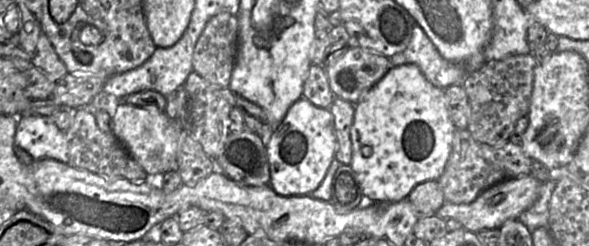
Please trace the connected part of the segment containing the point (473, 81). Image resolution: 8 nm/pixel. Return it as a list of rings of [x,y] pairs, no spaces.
[[[532,53],[511,55],[487,61],[479,69],[467,75],[462,83],[471,107],[466,129],[474,140],[494,147],[502,146],[513,138],[518,119],[529,113],[534,69],[537,65],[538,61]]]

